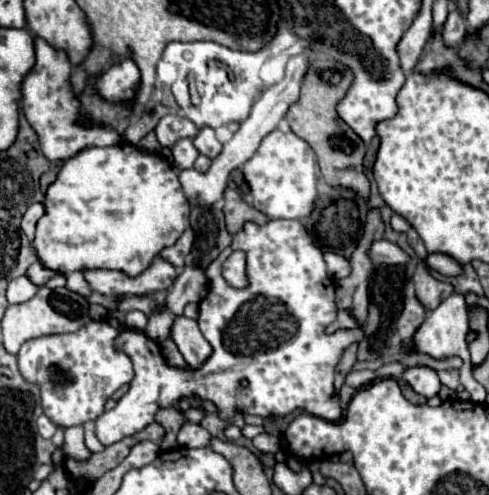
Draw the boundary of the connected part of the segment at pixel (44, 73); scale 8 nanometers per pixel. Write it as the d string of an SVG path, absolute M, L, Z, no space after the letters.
M34 36L34 46L36 46L36 64L24 76L22 82L22 110L28 124L38 134L44 156L54 164L58 160L74 158L76 154L80 154L80 150L94 146L114 146L116 142L120 142L122 138L108 126L84 128L76 122L78 100L74 98L70 86L72 64L68 62L68 54L64 54L64 50L56 50L52 44L48 44L44 38L38 36Z

